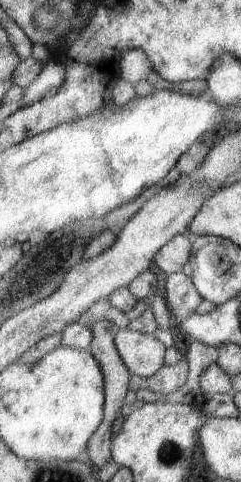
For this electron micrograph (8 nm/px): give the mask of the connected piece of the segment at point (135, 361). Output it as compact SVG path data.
M121 328L114 342L132 375L149 379L166 365L166 347L151 334Z

